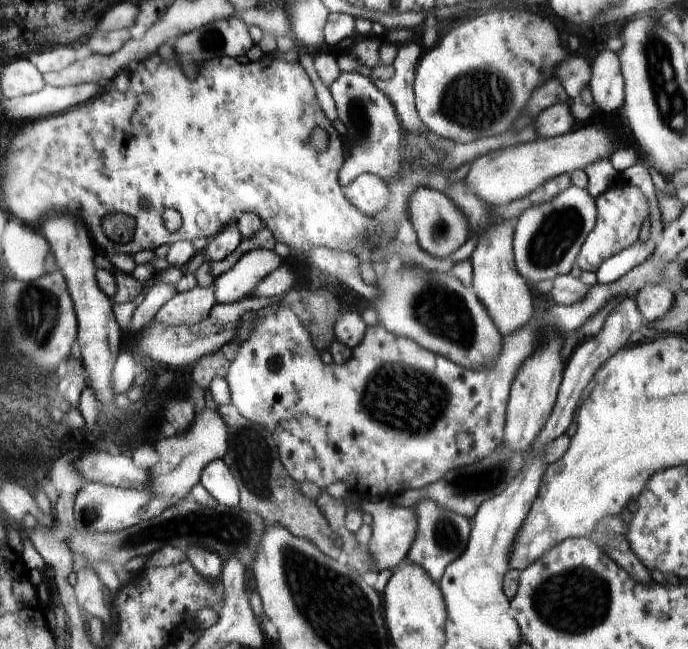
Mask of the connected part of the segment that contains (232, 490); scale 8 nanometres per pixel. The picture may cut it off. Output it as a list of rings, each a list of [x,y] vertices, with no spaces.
[[[223,459],[215,460],[205,468],[200,483],[221,505],[238,508],[239,488]]]

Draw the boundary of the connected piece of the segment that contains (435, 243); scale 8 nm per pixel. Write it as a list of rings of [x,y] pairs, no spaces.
[[[418,186],[408,203],[409,219],[417,234],[418,245],[432,256],[446,258],[456,252],[470,234],[470,221],[447,194],[427,186]]]

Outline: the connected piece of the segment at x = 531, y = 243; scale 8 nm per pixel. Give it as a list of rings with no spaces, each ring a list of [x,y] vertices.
[[[570,185],[546,204],[527,208],[515,220],[514,256],[519,272],[533,289],[542,280],[570,274],[584,240],[596,222],[595,198],[586,189]]]

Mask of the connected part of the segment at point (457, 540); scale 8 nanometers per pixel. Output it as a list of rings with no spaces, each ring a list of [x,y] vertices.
[[[431,498],[419,500],[412,506],[412,510],[416,512],[418,530],[406,560],[422,566],[438,582],[446,574],[447,567],[459,559],[470,545],[472,521],[460,513],[450,512]]]

